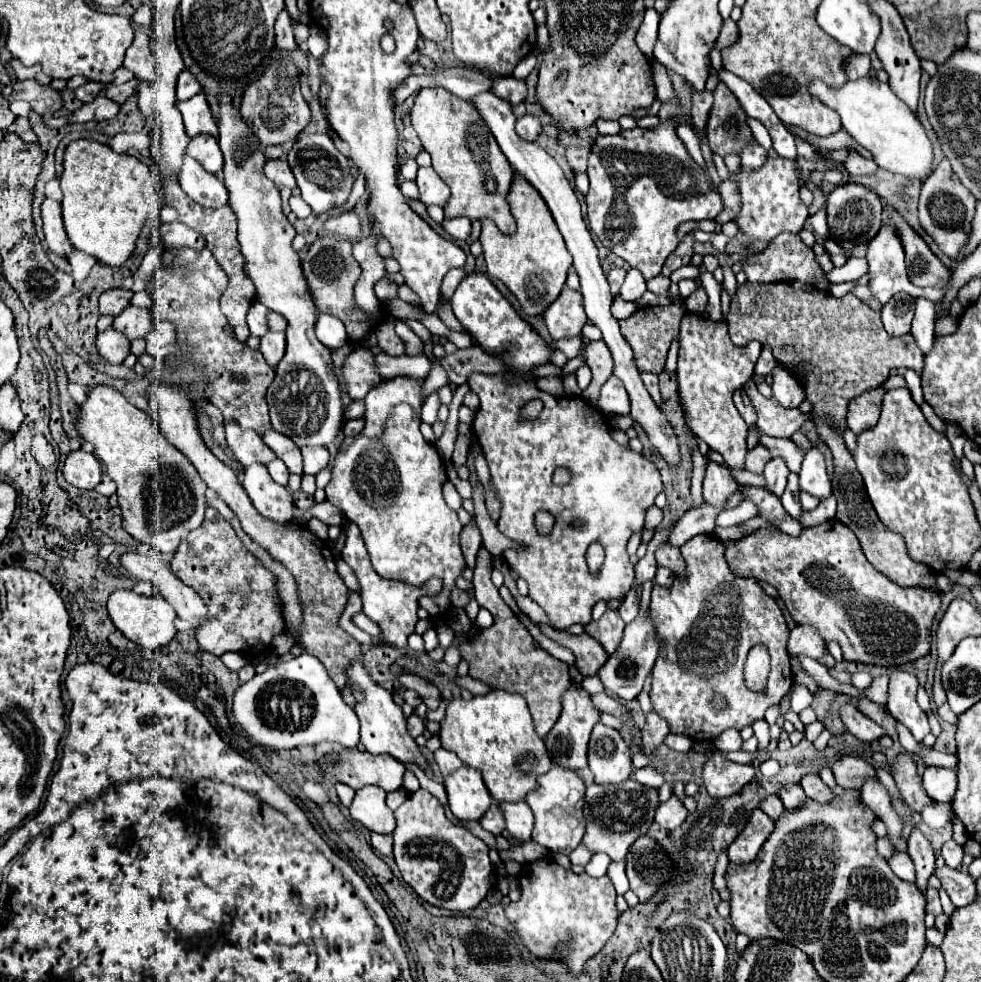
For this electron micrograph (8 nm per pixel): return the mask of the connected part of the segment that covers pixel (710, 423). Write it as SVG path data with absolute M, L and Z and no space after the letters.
M687 312L681 322L679 356L677 356L675 372L677 372L677 392L679 392L681 408L685 414L685 422L691 428L691 432L695 436L703 438L709 448L717 450L725 458L725 464L733 470L743 470L743 462L745 462L745 454L747 454L745 438L747 438L747 430L749 430L749 426L745 424L745 420L741 418L741 414L737 412L735 404L733 404L733 392L743 388L743 384L747 380L751 380L759 354L761 354L759 342L749 342L747 346L735 346L729 338L725 322L713 322L705 316L691 314L691 312Z

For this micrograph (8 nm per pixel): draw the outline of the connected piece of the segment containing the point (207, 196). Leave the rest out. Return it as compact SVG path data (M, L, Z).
M193 158L183 160L179 184L189 198L205 208L221 208L227 204L227 190L223 182L213 174L207 174L203 166L199 166L199 162L195 162Z

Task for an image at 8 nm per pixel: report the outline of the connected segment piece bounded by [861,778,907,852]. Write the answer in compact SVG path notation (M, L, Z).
M867 778L867 782L863 784L863 790L861 790L861 796L863 796L863 802L885 822L885 826L889 830L889 840L895 844L895 848L899 852L907 852L907 842L901 838L903 820L891 806L891 798L889 798L889 792L885 790L885 786L879 780Z

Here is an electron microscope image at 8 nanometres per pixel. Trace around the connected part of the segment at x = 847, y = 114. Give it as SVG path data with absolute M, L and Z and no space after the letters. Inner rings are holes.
M859 78L845 82L841 88L831 88L823 80L811 80L809 94L835 110L841 118L843 128L857 140L859 146L873 154L879 168L885 168L907 178L925 180L933 160L931 142L919 124L917 116L891 92L891 88L875 78Z

